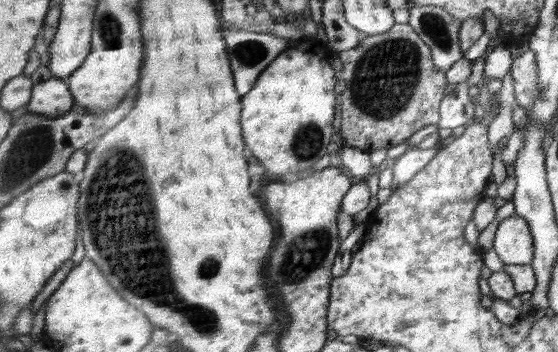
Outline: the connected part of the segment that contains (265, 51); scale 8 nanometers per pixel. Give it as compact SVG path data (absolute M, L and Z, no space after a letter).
M225 29L225 41L235 76L235 89L239 89L241 95L251 89L259 74L279 53L297 44L291 39L277 38L267 33L229 29Z

